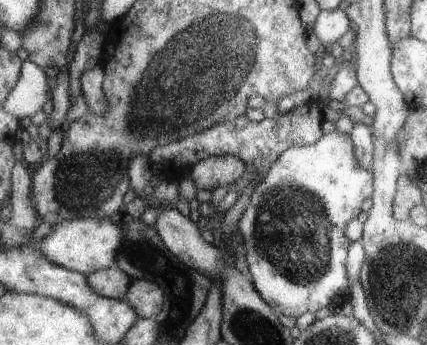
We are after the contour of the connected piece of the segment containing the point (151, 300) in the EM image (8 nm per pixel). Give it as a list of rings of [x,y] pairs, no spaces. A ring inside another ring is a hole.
[[[133,279],[126,301],[140,318],[157,317],[163,309],[165,294],[154,281]]]

